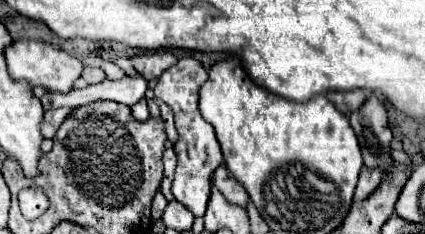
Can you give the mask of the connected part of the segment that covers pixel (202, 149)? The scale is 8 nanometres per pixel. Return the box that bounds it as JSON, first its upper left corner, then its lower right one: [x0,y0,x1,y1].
[155,57,223,217]

